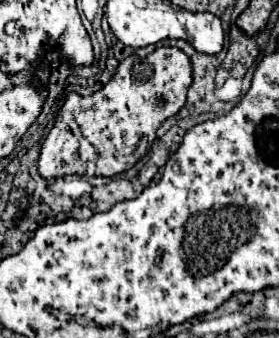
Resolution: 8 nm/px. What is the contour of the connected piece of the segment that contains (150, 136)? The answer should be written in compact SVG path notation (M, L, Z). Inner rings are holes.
M162 46L144 60L136 54L124 58L112 80L98 92L90 96L80 96L76 92L68 94L54 128L42 144L38 174L46 180L68 174L114 176L132 168L150 150L160 124L184 106L190 84L192 64L180 48ZM74 128L94 146L94 160L80 160L80 140Z

